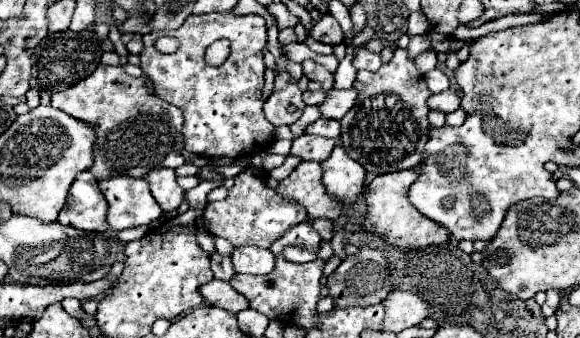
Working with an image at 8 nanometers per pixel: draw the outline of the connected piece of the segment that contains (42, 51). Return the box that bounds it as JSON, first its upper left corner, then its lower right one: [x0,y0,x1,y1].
[30,24,110,94]

